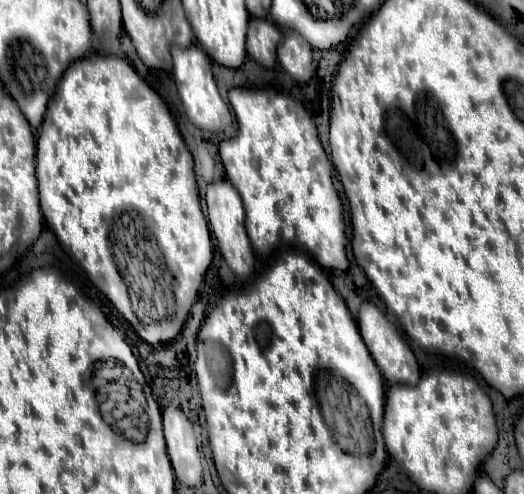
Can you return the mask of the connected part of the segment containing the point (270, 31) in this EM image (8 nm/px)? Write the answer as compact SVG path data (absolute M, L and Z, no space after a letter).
M250 18L246 52L262 66L272 68L276 64L276 46L282 42L282 32L278 26L262 18Z

